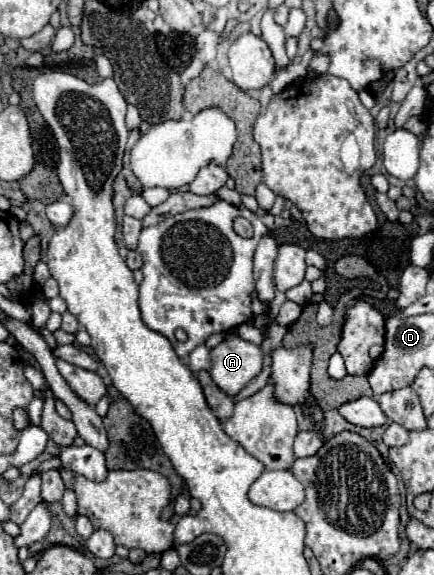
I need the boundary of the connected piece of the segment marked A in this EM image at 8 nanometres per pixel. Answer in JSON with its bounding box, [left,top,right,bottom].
[210,335,264,397]

